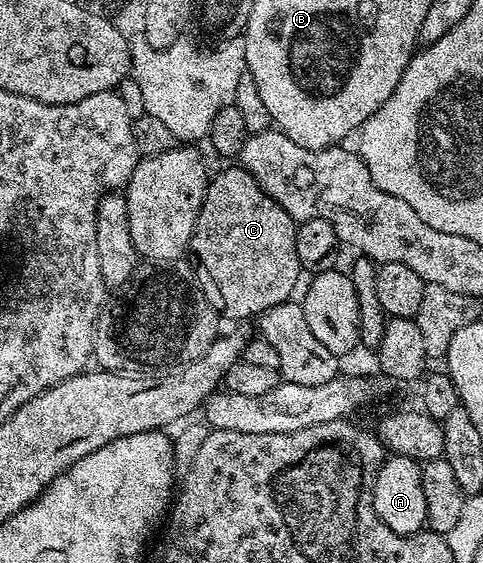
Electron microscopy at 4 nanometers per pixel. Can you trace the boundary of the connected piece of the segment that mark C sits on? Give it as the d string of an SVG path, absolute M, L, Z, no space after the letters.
M234 166L210 176L189 248L189 255L195 258L194 270L197 272L199 289L211 308L224 320L247 319L250 315L258 317L273 305L288 302L294 296L291 294L301 276L295 240L296 220L291 219L289 213L285 213L285 209L273 201L273 197L263 192L261 185L257 185L255 178L245 168Z

